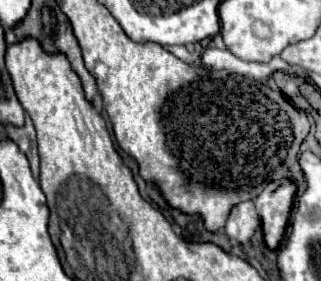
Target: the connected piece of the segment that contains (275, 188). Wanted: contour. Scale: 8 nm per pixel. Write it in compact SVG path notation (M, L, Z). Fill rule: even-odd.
M284 180L280 184L278 182L270 184L256 198L256 210L262 220L264 240L266 240L266 246L272 250L278 248L278 244L284 236L290 208L292 208L292 200L294 200L294 192L296 192L294 182Z

